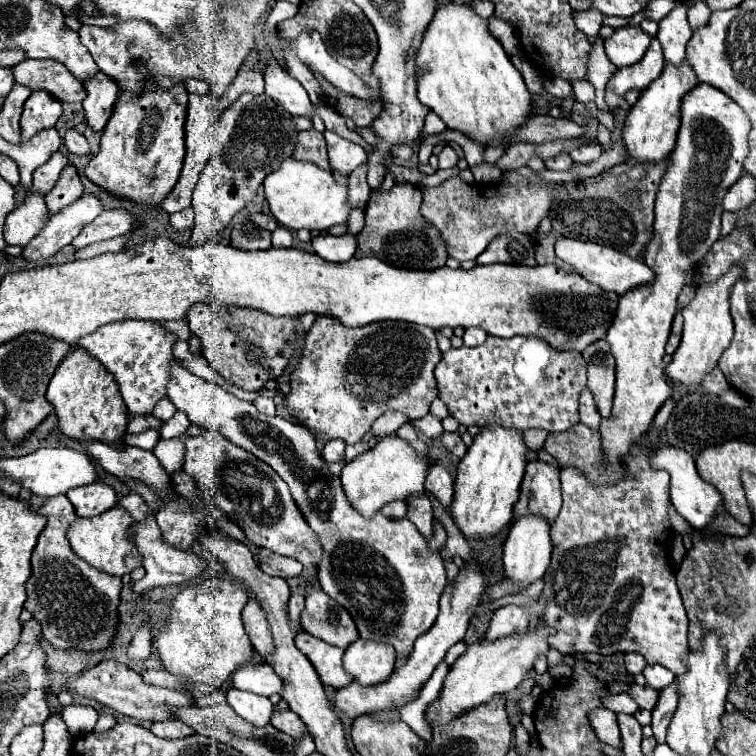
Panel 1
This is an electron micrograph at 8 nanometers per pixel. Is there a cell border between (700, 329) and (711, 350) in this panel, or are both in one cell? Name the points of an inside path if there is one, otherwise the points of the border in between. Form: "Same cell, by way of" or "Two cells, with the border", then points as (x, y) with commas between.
Same cell, by way of (709, 344)

